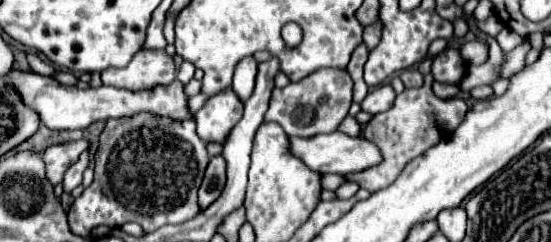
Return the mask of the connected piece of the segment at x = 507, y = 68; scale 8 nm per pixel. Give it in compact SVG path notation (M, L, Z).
M524 41L524 45L518 45L514 51L510 51L510 53L506 54L504 63L500 65L498 77L500 77L500 79L510 79L512 75L516 75L516 73L524 67L524 57L526 57L528 51L530 51L530 43Z

